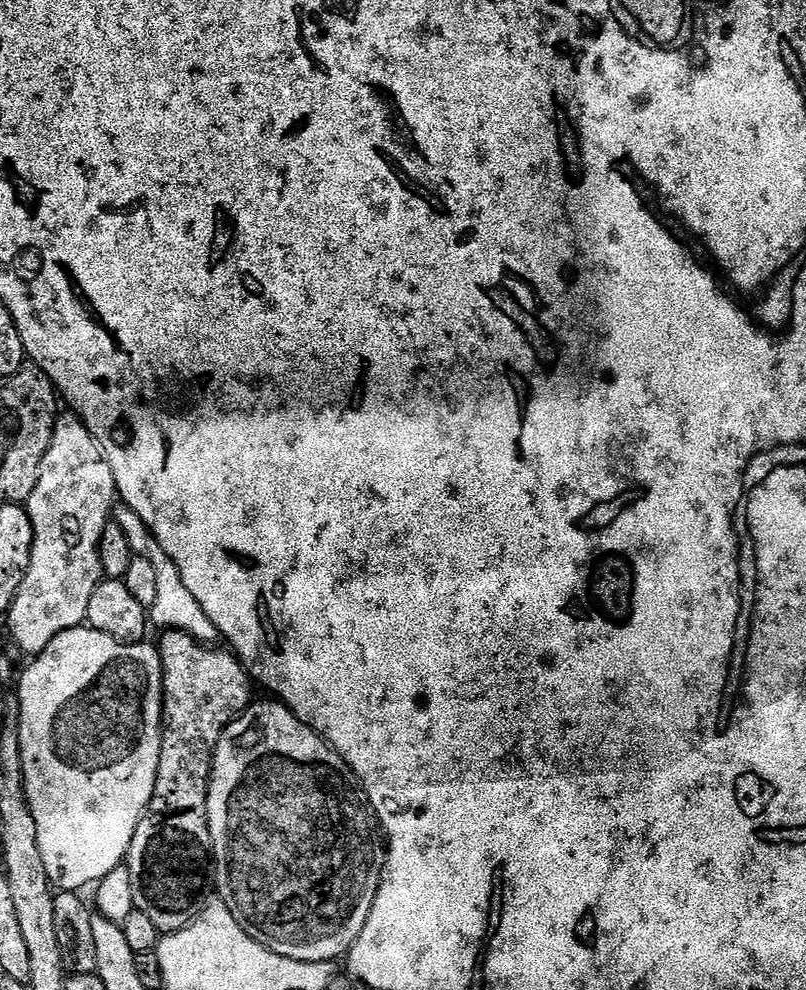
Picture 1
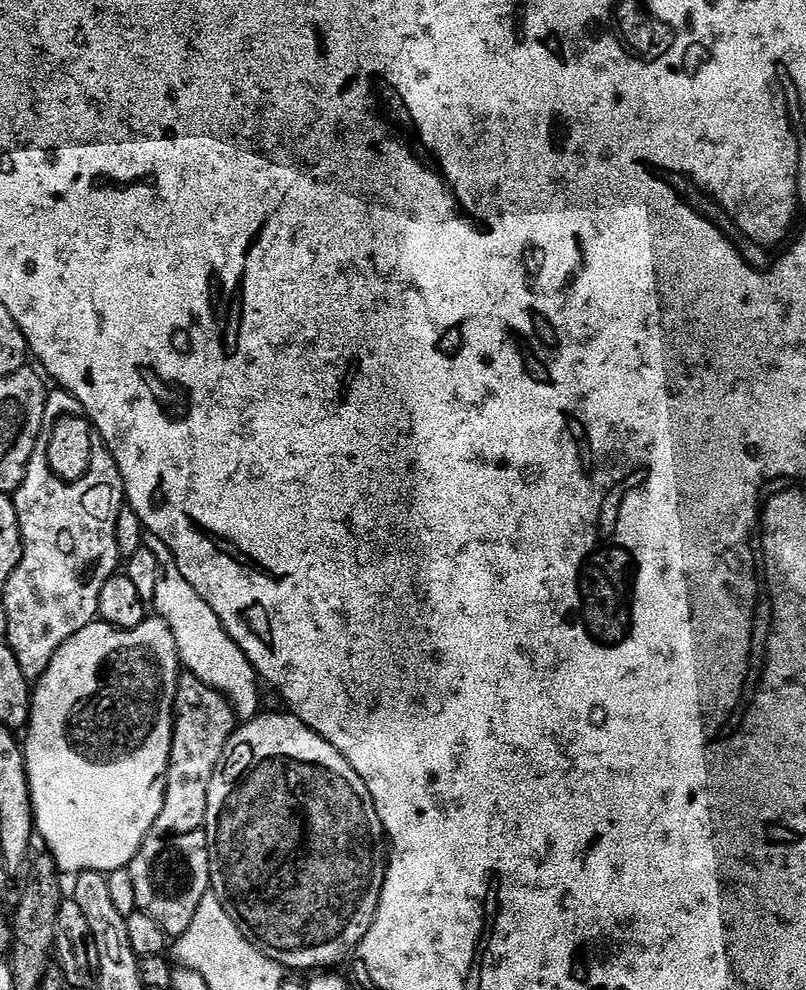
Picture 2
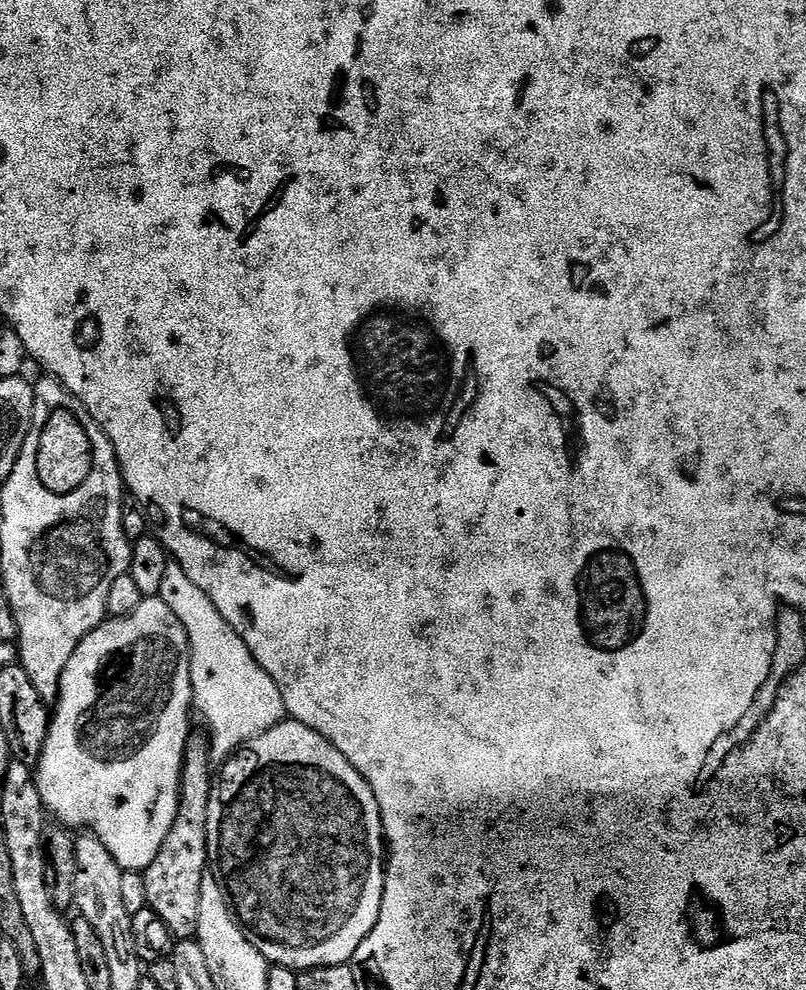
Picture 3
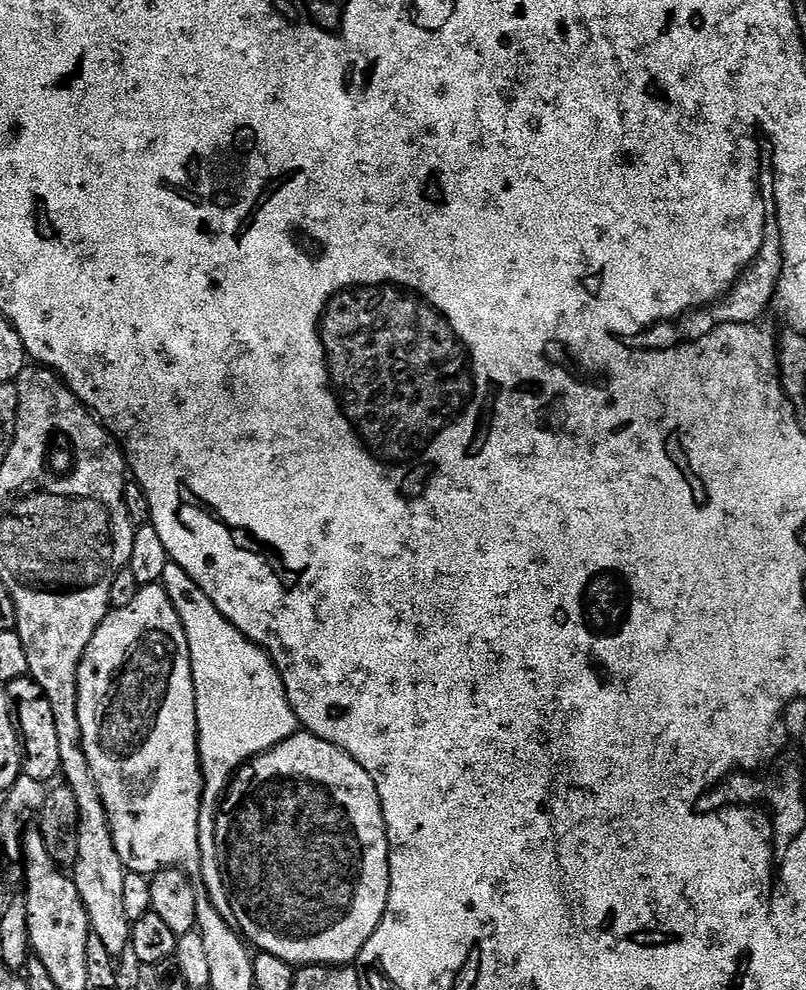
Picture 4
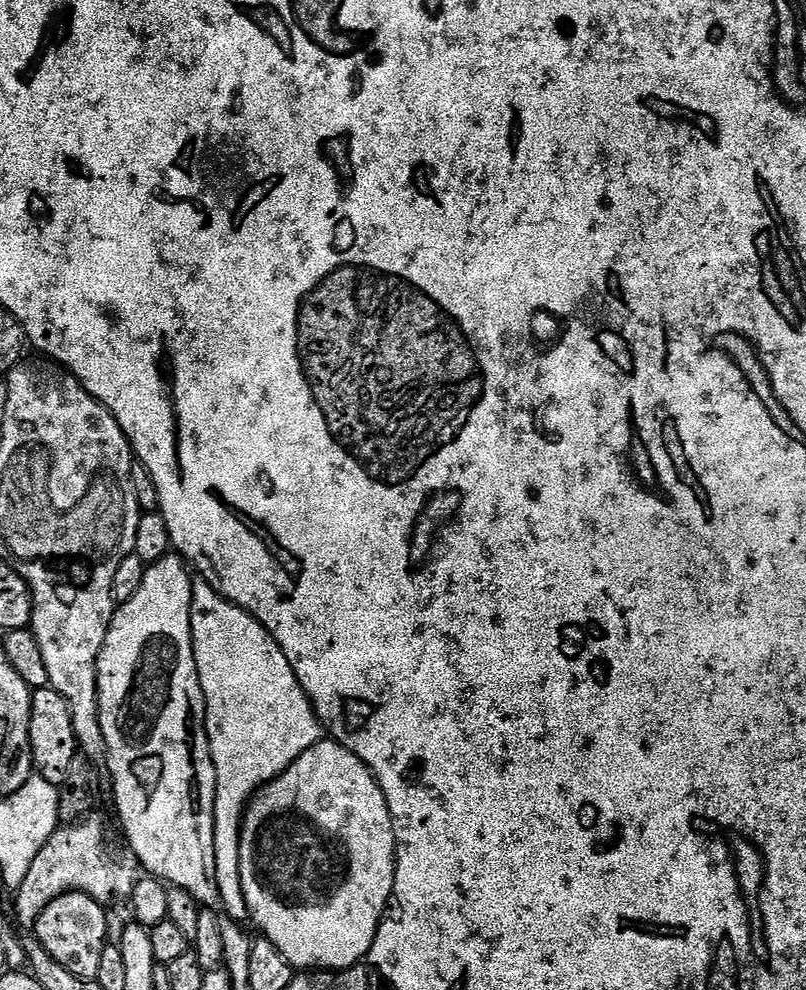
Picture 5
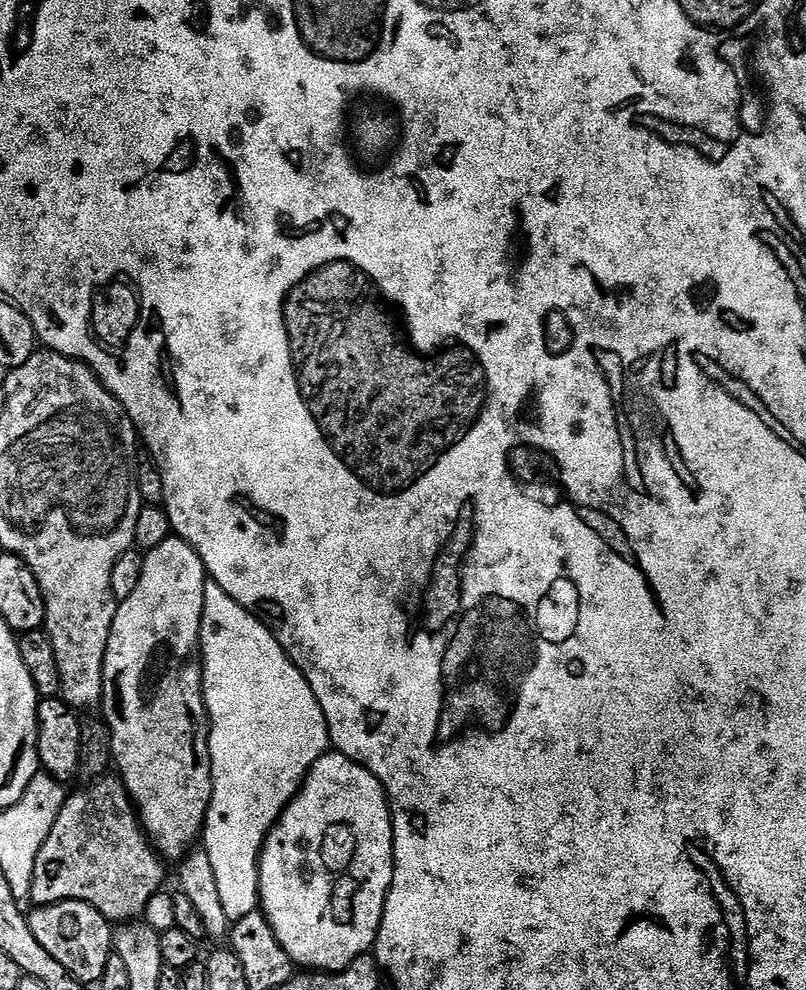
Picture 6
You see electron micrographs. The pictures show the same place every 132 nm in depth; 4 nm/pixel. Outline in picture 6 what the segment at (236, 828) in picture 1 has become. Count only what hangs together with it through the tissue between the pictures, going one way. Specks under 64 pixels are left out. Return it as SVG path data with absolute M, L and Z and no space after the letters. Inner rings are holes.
M329 750L324 753L318 762L304 778L304 783L296 791L296 796L285 806L280 813L276 824L269 829L264 837L264 849L260 851L260 903L264 916L270 922L282 950L290 954L293 965L304 970L318 972L342 972L349 968L359 956L373 951L376 935L382 922L384 903L388 897L388 891L392 889L392 879L396 863L392 860L392 811L388 808L388 798L384 795L384 787L378 782L378 778L369 768L363 768L358 762L343 756L341 752Z

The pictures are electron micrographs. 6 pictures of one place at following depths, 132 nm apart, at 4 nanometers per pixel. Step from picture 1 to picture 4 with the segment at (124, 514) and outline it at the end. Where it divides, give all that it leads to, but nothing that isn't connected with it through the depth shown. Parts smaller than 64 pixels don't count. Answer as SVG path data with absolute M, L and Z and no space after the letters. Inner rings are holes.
M168 563L163 586L182 626L186 630L186 642L190 646L190 662L192 663L192 677L196 691L196 732L200 735L200 769L204 775L204 797L200 803L200 818L205 829L202 836L203 843L208 846L216 843L216 813L220 811L220 801L232 777L236 772L256 756L268 752L278 746L286 738L295 736L298 731L298 721L294 710L288 701L284 689L284 679L280 671L268 657L268 653L244 635L221 612L216 609L214 602L206 598L202 586L189 578L182 566Z

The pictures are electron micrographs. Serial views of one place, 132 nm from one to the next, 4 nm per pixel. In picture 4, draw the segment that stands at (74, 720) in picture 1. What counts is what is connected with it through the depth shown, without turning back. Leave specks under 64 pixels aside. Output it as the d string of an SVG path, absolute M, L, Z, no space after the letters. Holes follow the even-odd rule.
M163 583L145 584L141 587L138 598L130 606L112 608L108 617L98 626L90 646L78 670L78 722L82 725L82 740L90 770L98 782L102 802L106 806L108 821L112 827L114 846L122 858L125 869L129 872L155 874L163 868L179 866L189 874L195 874L200 868L200 848L202 849L202 821L200 803L204 797L204 775L200 769L200 735L196 732L196 691L190 662L190 646L186 642L186 630L166 594Z

